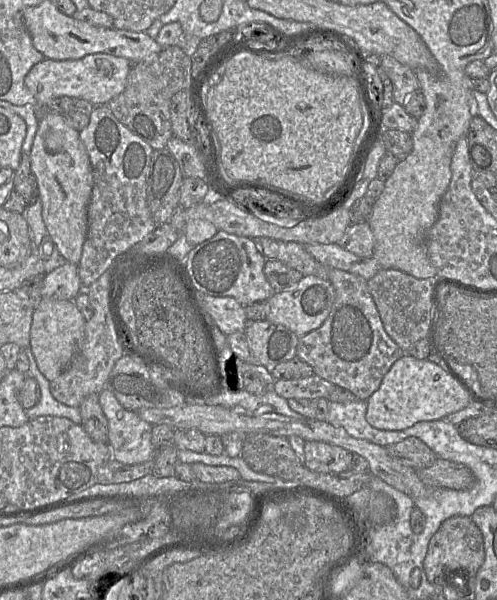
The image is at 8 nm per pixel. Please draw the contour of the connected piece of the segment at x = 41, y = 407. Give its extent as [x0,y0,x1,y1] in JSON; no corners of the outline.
[22,347,81,424]

